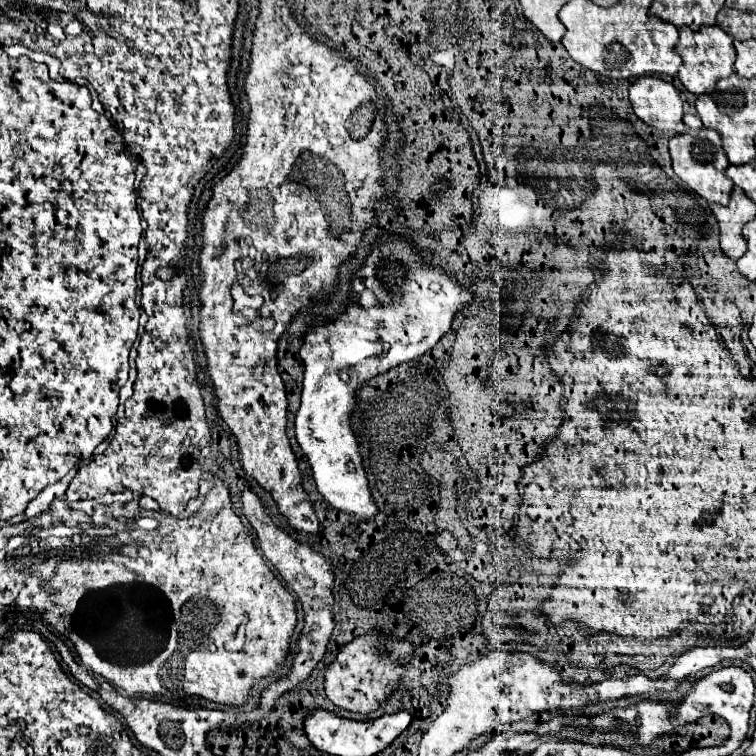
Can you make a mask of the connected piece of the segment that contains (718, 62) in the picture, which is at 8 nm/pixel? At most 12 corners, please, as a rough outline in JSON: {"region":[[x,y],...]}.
{"region":[[681,28],[677,78],[695,96],[733,70],[733,38]]}

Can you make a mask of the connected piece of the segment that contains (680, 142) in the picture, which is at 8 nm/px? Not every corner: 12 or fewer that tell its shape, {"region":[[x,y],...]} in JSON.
{"region":[[715,130],[669,140],[675,174],[707,202],[729,204],[729,166]]}

